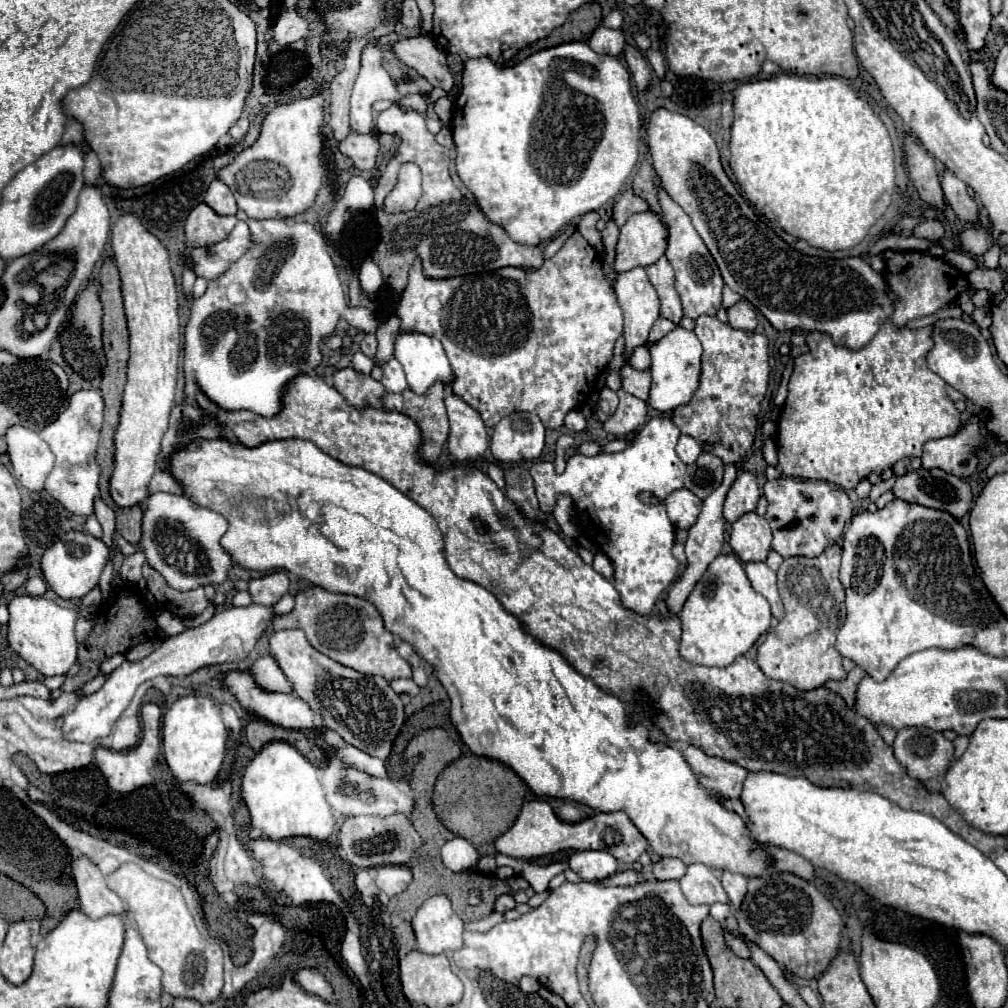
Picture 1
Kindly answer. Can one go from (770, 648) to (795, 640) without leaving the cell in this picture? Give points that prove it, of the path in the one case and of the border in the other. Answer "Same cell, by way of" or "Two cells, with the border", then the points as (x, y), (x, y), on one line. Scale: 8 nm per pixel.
Same cell, by way of (782, 644)

